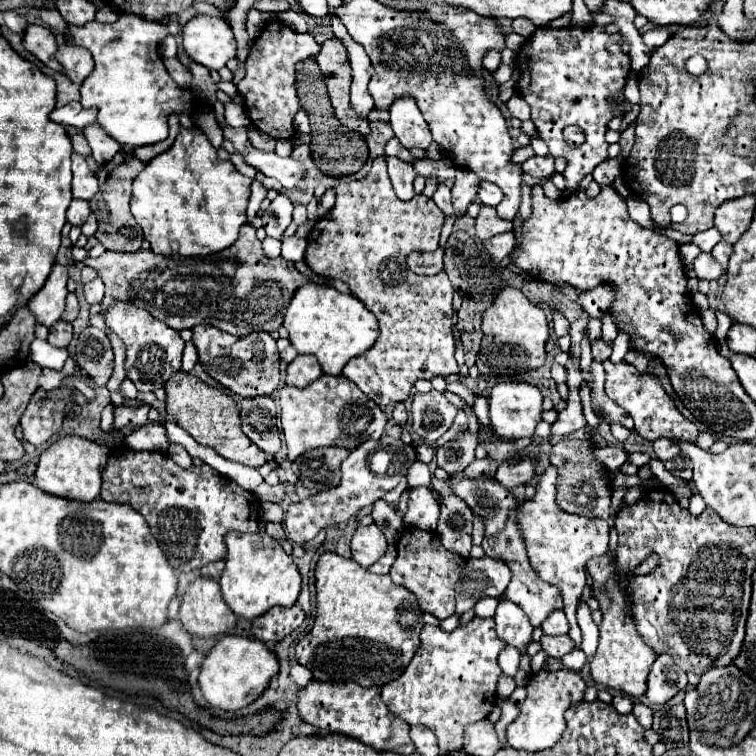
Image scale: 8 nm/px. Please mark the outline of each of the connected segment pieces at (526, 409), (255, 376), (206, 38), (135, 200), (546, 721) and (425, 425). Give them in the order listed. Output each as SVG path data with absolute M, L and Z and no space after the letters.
M501 382L489 390L489 414L491 414L491 428L499 438L505 440L519 440L525 436L535 434L535 426L541 422L541 402L543 394L539 388L525 384L525 382Z
M213 326L193 328L193 344L199 354L203 370L221 386L243 398L271 394L281 384L281 368L277 360L277 344L267 332L251 332L249 336L231 336Z
M197 14L183 26L181 38L189 58L209 70L221 70L235 58L237 44L231 26L223 18Z
M181 128L175 144L167 152L155 156L133 180L131 214L143 228L145 240L151 244L153 252L161 256L207 256L229 248L237 240L239 228L247 222L245 210L251 182L253 180L239 174L229 160L221 160L217 156L217 150L199 128Z
M567 668L561 670L541 670L537 674L531 676L531 682L527 684L527 698L521 704L521 712L519 716L507 726L507 744L511 748L519 748L519 750L527 750L527 752L539 752L545 748L551 748L563 734L565 730L565 720L563 720L563 712L565 708L569 708L571 704L577 704L583 700L583 692L585 692L585 682L583 678Z
M435 390L427 394L417 392L413 396L411 426L413 432L427 442L437 442L437 438L441 438L451 426L455 414L457 408L449 404L447 398Z

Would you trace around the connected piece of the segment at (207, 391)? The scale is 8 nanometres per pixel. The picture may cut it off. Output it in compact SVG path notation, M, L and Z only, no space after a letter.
M175 372L167 382L165 382L165 410L175 418L175 422L187 430L199 444L211 446L219 456L241 462L245 466L259 468L265 464L265 452L257 448L241 430L241 420L239 420L239 410L237 404L231 396L223 394L217 388L211 388L203 384L199 378L187 374L187 372Z

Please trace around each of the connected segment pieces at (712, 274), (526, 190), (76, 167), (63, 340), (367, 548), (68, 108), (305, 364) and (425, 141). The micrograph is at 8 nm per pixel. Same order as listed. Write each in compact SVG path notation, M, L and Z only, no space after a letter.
M701 252L701 254L695 258L693 266L695 266L695 272L697 272L697 278L699 278L699 280L717 280L717 278L721 278L721 276L727 272L727 270L725 270L711 254L707 254L707 252Z
M523 182L521 184L521 192L522 192L522 200L521 200L521 208L519 208L519 214L527 220L532 213L531 207L531 189L532 186Z
M73 154L73 198L91 200L99 192L99 182L83 156Z
M59 320L57 324L53 324L53 328L49 328L49 336L47 342L57 346L57 348L67 348L73 340L73 326L69 322Z
M377 524L359 526L355 530L351 538L351 554L359 566L369 568L385 554L385 550L387 550L387 540L383 532L377 528Z
M69 102L61 108L55 108L51 112L51 120L65 126L85 128L97 120L97 108L83 108L79 102Z
M297 356L289 366L287 366L287 376L285 382L289 386L309 386L311 382L315 382L321 376L321 368L315 360L315 356Z
M401 96L397 98L391 108L389 108L389 114L391 114L391 128L395 132L395 136L399 138L399 142L405 146L405 148L427 148L433 138L431 138L431 132L427 128L427 122L423 120L413 96Z

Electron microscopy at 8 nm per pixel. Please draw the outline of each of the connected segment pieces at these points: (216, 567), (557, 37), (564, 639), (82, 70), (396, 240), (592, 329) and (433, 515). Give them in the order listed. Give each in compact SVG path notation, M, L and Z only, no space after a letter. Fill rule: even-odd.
M219 560L219 562L211 562L211 564L205 564L205 566L201 568L201 576L211 576L211 578L219 580L219 576L221 576L223 568L225 568L225 560Z
M545 26L537 28L525 40L515 60L519 70L515 90L531 106L531 120L535 122L541 140L549 146L551 156L563 156L567 160L567 170L563 172L567 182L565 190L575 192L583 176L591 174L595 166L607 160L605 132L609 120L615 116L611 100L625 88L629 76L629 56L621 50L619 42L605 32L605 26ZM569 124L583 128L585 142L581 148L567 148L563 128Z
M567 634L565 636L543 636L541 638L541 648L551 658L563 658L565 654L569 654L575 648L575 644Z
M75 44L59 46L55 58L61 62L65 76L75 84L81 84L95 68L91 52L81 48L81 46L75 46Z
M385 156L373 160L371 170L363 180L337 184L335 190L337 190L337 206L333 206L333 210L329 210L329 214L321 218L321 222L315 222L315 228L307 238L309 246L305 250L305 262L319 276L331 276L335 280L343 280L349 286L351 294L355 294L367 306L367 310L371 310L379 320L381 338L369 352L351 360L345 366L343 376L353 384L357 384L379 406L405 402L411 394L415 380L419 378L431 380L435 376L445 378L449 374L459 372L457 360L453 356L455 342L451 330L451 316L453 316L451 300L455 290L445 274L437 274L429 284L423 276L417 276L407 268L409 252L413 250L425 252L439 248L439 234L445 222L445 214L437 208L433 200L429 200L423 194L411 198L409 202L401 202L391 188Z
M589 318L589 324L585 326L585 334L587 334L589 342L599 340L601 338L601 320L599 318Z
M425 486L413 488L403 522L407 526L433 532L437 528L437 520L439 520L439 500L435 498L433 490Z

